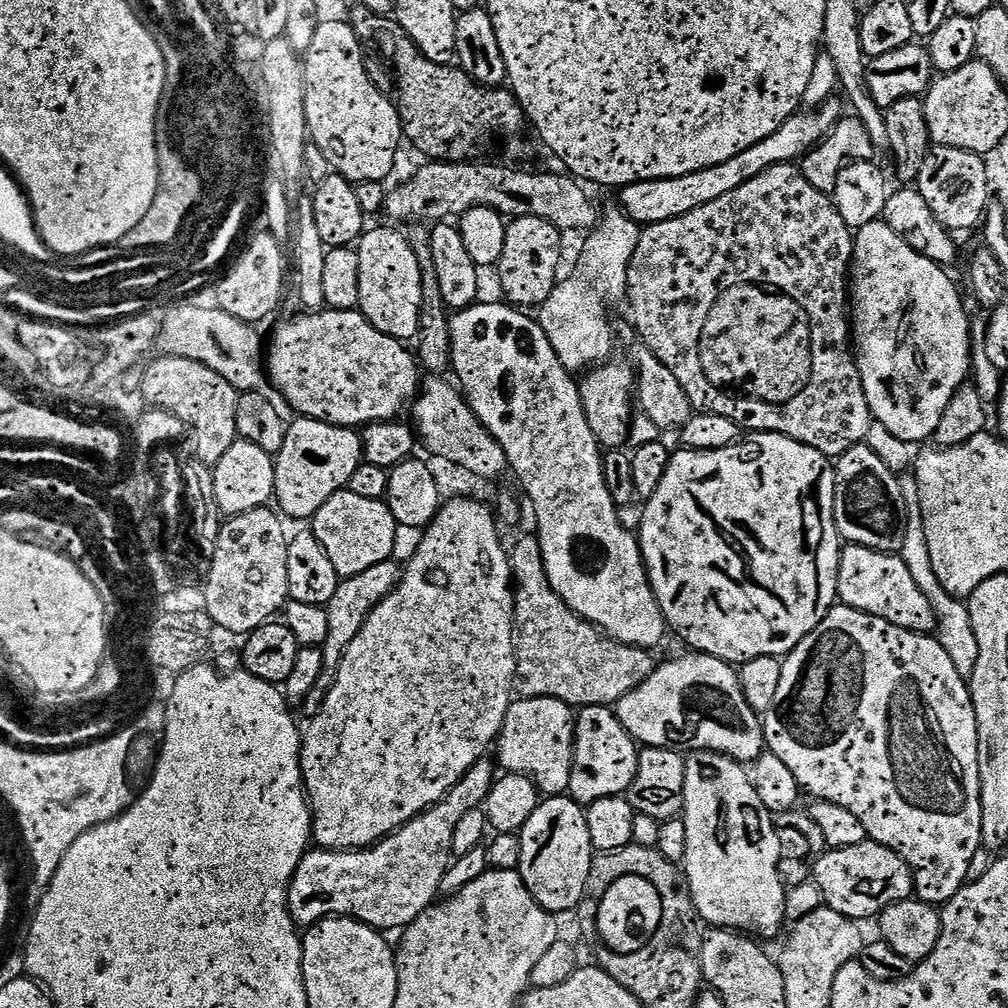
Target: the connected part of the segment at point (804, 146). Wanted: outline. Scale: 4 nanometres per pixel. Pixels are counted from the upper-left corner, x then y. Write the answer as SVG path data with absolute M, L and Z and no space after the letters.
M827 100L823 106L815 110L797 111L785 124L778 126L778 130L774 130L770 138L762 138L762 142L750 146L750 150L734 154L730 162L722 162L718 166L710 166L694 174L682 174L678 178L639 180L636 184L626 184L618 192L619 207L641 226L666 222L670 218L690 214L690 210L698 210L698 206L706 206L706 202L714 202L714 198L722 198L722 194L730 194L730 190L738 190L742 182L758 178L758 174L762 174L762 170L770 170L770 166L799 161L820 144L842 119L838 100Z

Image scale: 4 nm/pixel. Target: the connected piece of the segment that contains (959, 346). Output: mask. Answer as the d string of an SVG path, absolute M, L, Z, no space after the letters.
M883 219L874 220L855 233L850 269L850 332L854 337L855 347L858 349L856 365L862 378L866 402L870 406L875 423L886 426L886 430L890 430L890 434L895 434L897 438L902 438L902 442L915 445L919 445L920 440L931 441L935 437L936 427L946 406L950 406L954 393L965 387L967 380L964 379L967 378L968 371L972 368L972 328L968 325L968 312L964 309L964 300L960 297L955 282L944 272L947 271L941 265L908 246L902 237L899 237L890 226L884 223Z

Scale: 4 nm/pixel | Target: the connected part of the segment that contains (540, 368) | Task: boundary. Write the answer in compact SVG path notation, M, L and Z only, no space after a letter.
M477 302L451 313L451 371L456 372L458 387L473 414L502 446L511 471L516 471L536 511L535 531L550 586L554 586L570 610L589 620L601 632L608 633L612 639L632 644L635 648L655 649L655 644L662 643L666 633L664 615L648 577L637 533L633 529L631 532L620 521L621 509L607 489L602 449L594 438L594 430L590 430L579 383L573 373L562 366L558 354L554 354L554 346L550 346L550 338L546 338L539 319L532 317L531 320L527 311L507 302L484 303Z

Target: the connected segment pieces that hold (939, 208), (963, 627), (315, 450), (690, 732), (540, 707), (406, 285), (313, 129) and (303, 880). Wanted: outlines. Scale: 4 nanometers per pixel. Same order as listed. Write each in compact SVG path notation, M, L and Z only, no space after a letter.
M933 147L931 151L929 151L926 162L920 171L918 191L922 198L929 203L930 210L934 212L938 222L942 224L944 228L956 234L966 231L967 228L979 229L990 201L984 158L973 152L958 150L957 148Z
M904 474L900 476L902 494L906 498L906 510L908 511L908 529L906 530L906 542L899 556L906 562L906 568L910 570L914 580L929 601L932 609L936 611L938 621L938 639L940 645L948 651L950 658L954 658L954 666L958 666L958 674L971 678L974 674L974 666L978 662L978 638L974 638L974 630L970 626L970 614L967 603L963 599L950 595L938 582L934 574L934 566L930 566L930 546L926 546L926 530L922 518L922 506L918 494L918 482L915 475Z
M307 418L293 419L288 425L286 442L282 442L282 450L277 452L274 459L276 462L276 473L274 474L274 486L276 494L275 503L280 503L279 511L285 517L293 516L296 520L307 521L315 516L317 510L328 501L336 492L347 489L350 477L354 470L362 462L364 451L360 445L360 432L355 428L338 428L335 424L327 424L321 420L310 420Z
M695 650L687 653L689 656L676 656L673 660L657 663L656 669L650 674L650 678L646 678L646 682L642 682L634 690L630 690L630 694L626 694L616 705L614 711L617 718L622 722L624 729L632 735L637 745L647 746L650 748L666 748L675 746L677 749L691 750L692 752L723 752L725 756L732 757L733 760L741 762L755 762L760 756L764 755L766 745L764 743L764 726L761 717L750 706L750 702L746 702L746 694L740 685L739 671L729 661L720 660L717 656L707 656L705 652L697 652Z
M549 696L513 699L500 731L499 748L501 769L504 772L517 772L529 776L545 797L565 795L572 773L572 759L576 753L576 716L573 705Z
M369 227L358 241L358 311L382 334L411 341L420 330L422 274L420 263L403 231Z
M373 79L366 86L306 86L306 131L312 135L311 143L324 155L333 173L345 176L353 185L372 184L384 180L396 168L396 155L400 140L405 139L404 126L400 123L400 109L391 99L380 93L379 83Z
M472 779L461 780L447 798L368 848L358 848L354 852L329 852L326 848L316 846L309 850L302 862L298 862L298 870L294 870L294 878L290 882L288 909L292 921L298 926L311 926L319 920L328 919L329 916L348 916L377 930L403 930L414 923L423 912L437 903L441 895L442 880L454 860L452 843L458 822L467 811L481 807L488 799L493 781Z

